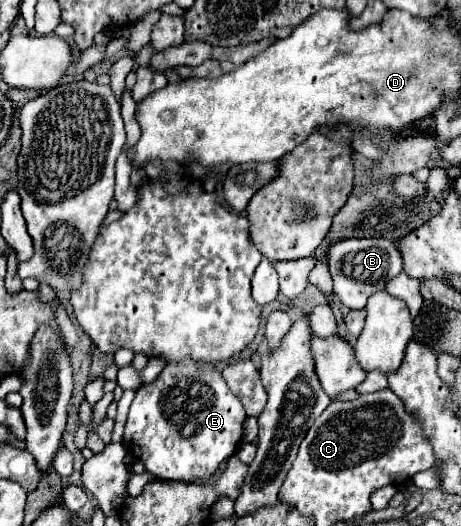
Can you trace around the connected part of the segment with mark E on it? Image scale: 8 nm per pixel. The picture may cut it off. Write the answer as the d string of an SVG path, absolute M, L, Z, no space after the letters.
M185 358L183 362L167 364L155 382L143 384L137 390L129 408L123 446L135 460L141 460L145 464L147 472L159 480L205 482L217 472L219 464L237 450L245 416L247 414L243 410L243 404L229 392L221 372L215 366Z

